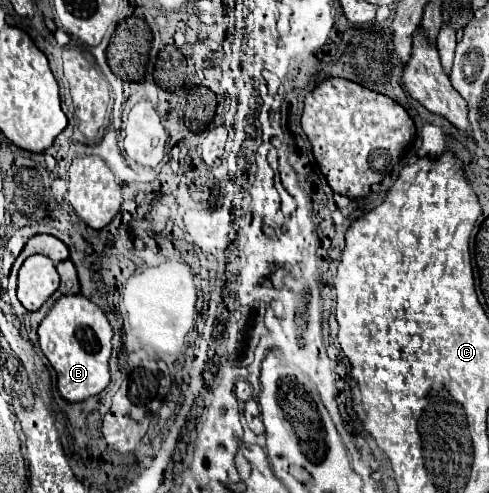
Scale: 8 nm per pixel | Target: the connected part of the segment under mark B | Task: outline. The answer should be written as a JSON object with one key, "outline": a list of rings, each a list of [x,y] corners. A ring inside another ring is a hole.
{"outline":[[[82,294],[58,298],[42,320],[38,328],[38,338],[44,356],[58,374],[58,390],[68,402],[82,402],[90,396],[100,394],[108,386],[112,326],[94,302],[90,302]]]}

